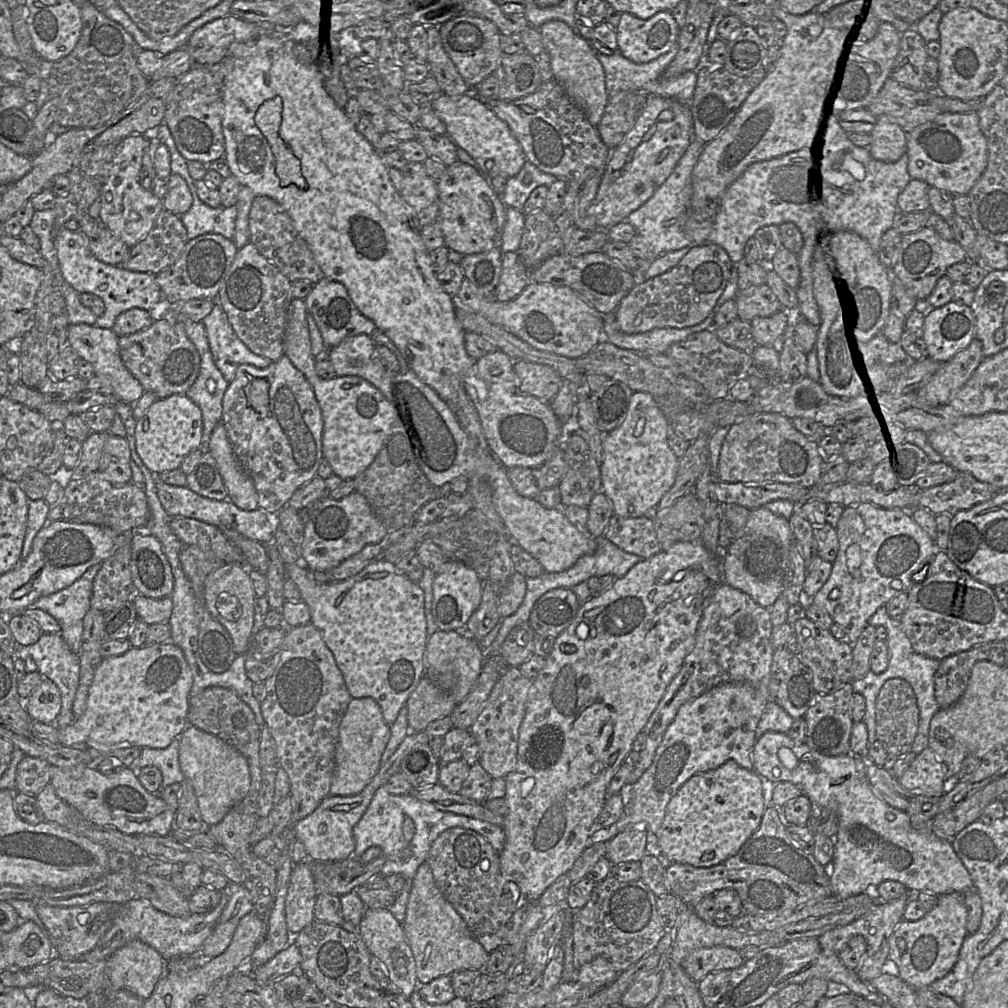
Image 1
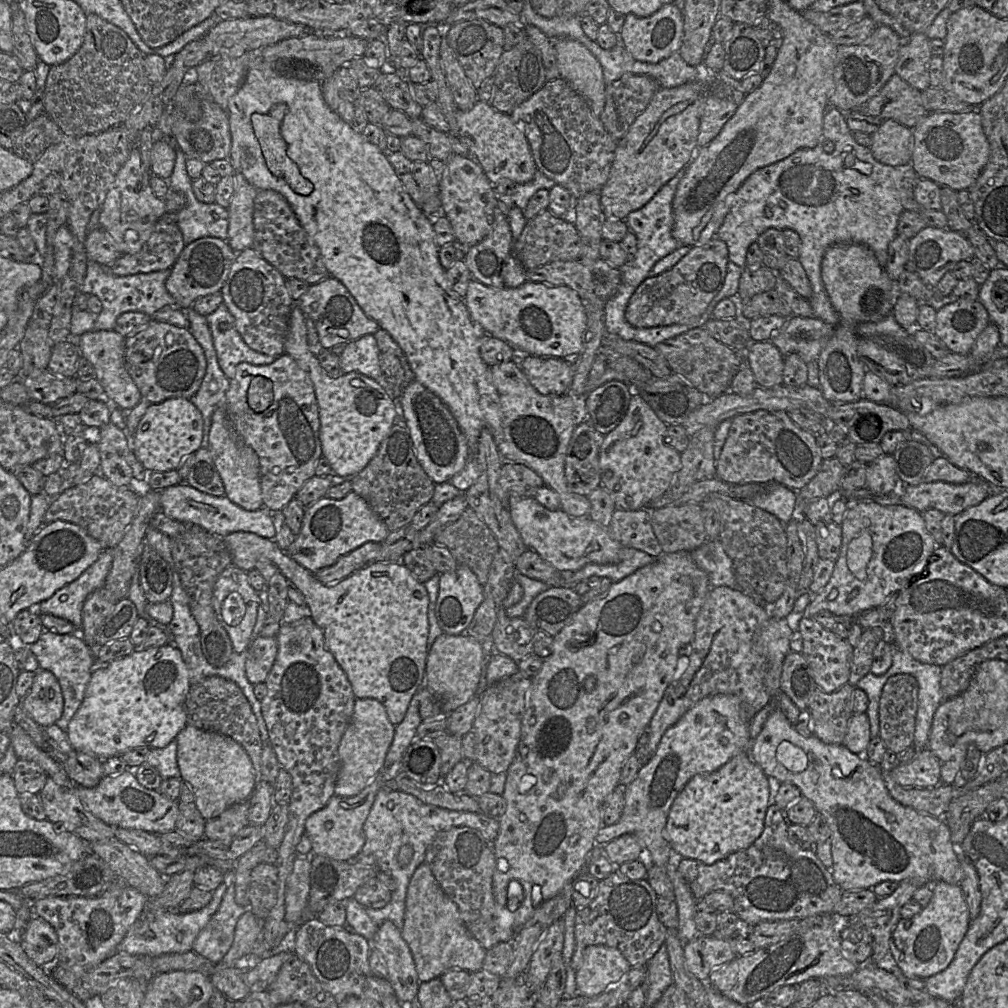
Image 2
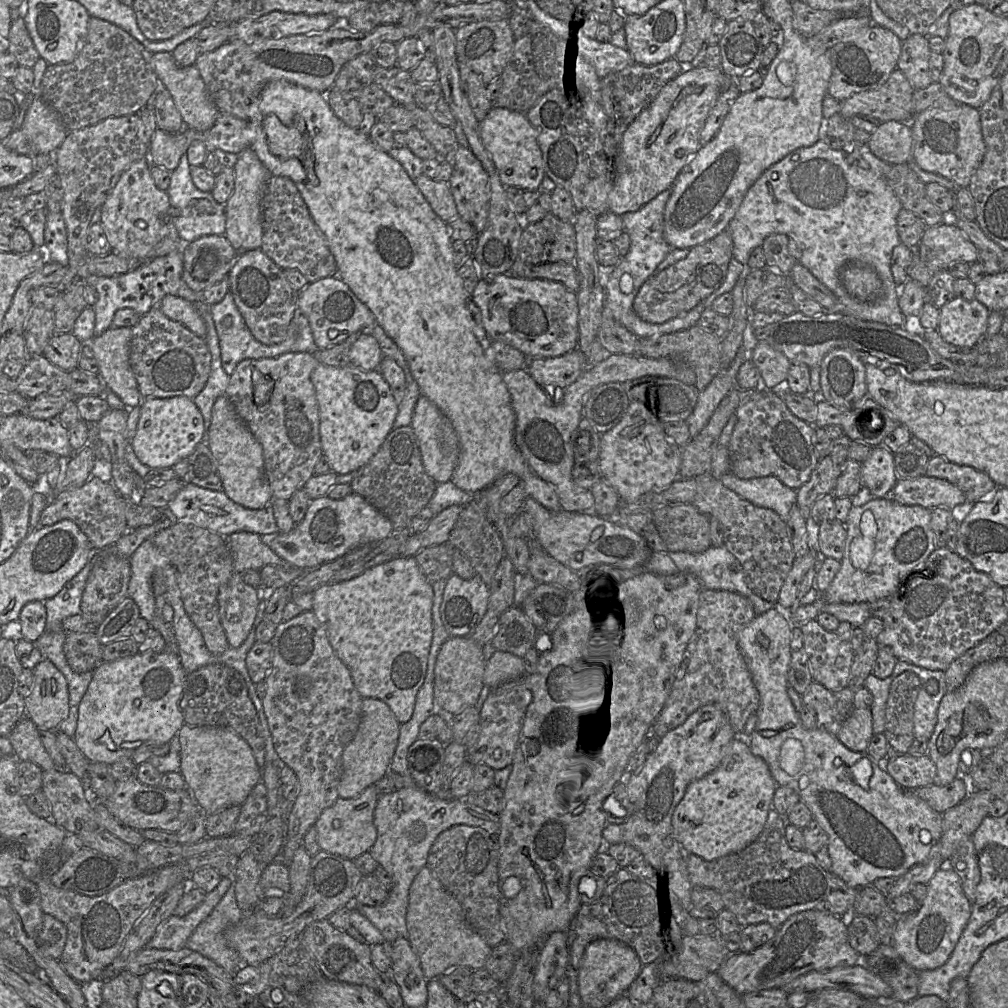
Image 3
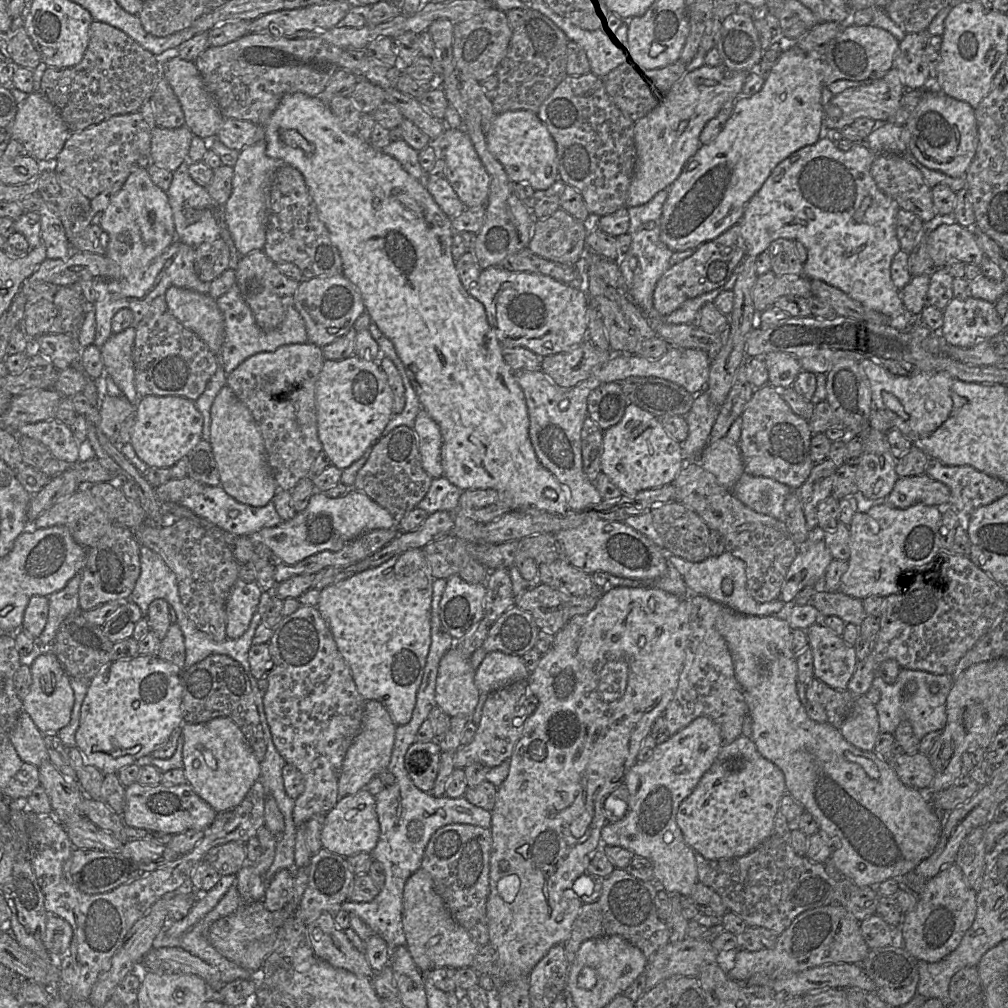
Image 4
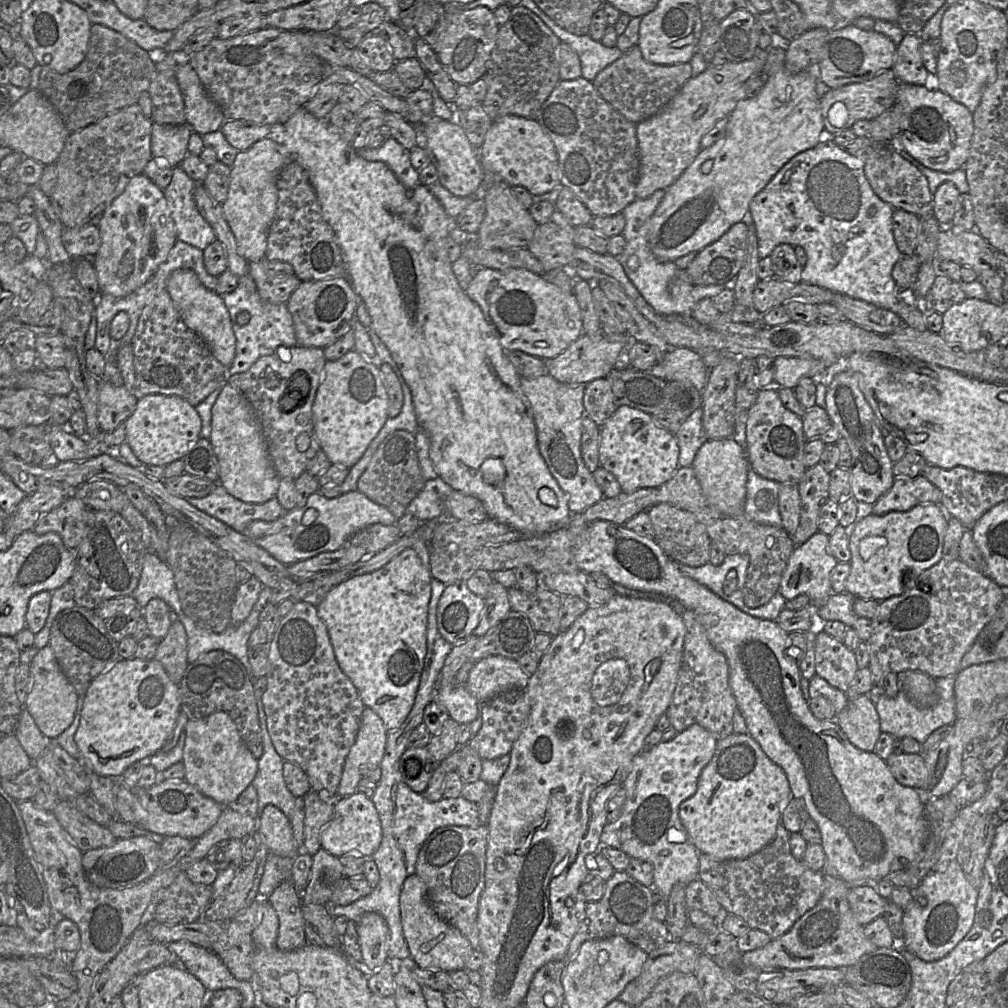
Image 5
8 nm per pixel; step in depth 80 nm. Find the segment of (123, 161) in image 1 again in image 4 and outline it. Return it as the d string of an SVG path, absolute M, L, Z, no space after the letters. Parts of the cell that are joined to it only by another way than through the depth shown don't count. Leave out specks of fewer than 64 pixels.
M140 168L130 174L130 176L125 181L122 188L112 197L107 208L103 211L102 218L99 224L102 229L108 234L108 247L106 256L111 259L114 263L119 266L120 275L119 277L112 277L111 279L122 279L126 278L129 282L137 282L142 278L146 267L156 258L160 253L162 253L168 246L170 246L176 239L176 231L173 220L173 213L171 206L169 204L169 199L166 191L163 191L158 186L156 186L150 178L150 175L146 168Z

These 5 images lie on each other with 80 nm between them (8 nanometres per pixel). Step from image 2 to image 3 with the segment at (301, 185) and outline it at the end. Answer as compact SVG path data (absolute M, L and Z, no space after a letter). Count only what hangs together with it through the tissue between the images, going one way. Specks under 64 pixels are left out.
M268 114L262 122L269 152L280 160L298 157L304 160L305 141L296 128L282 124L275 114Z

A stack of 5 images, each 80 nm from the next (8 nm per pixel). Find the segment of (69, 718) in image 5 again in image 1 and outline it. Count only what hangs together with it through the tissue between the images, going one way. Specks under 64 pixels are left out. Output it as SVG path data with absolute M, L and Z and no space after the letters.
M43 678L38 687L26 699L29 716L43 724L54 723L61 710L60 692L53 681Z

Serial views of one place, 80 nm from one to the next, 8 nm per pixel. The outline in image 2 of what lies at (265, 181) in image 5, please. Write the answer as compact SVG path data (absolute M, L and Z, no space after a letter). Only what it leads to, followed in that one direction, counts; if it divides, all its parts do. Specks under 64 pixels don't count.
M234 172L233 176L234 192L228 207L227 242L235 252L241 252L253 248L253 212L258 189L251 185L243 174Z

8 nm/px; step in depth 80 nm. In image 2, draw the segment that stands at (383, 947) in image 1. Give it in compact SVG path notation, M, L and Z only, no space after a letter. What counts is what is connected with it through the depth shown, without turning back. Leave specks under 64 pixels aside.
M391 921L383 922L372 939L371 947L382 955L387 968L387 979L401 1004L416 1000L420 981L411 951L401 930Z

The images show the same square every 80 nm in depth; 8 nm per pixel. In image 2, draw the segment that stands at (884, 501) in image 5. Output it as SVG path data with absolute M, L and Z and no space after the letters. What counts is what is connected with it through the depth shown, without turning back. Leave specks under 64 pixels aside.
M975 478L963 484L947 482L921 482L918 485L900 485L902 504L924 512L936 509L945 515L958 515L969 507L982 502L989 495L991 484Z

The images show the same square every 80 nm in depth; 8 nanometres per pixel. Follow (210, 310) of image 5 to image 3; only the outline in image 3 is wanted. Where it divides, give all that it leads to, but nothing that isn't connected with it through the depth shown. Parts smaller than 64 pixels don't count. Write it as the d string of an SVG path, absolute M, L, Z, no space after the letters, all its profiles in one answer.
M166 295L160 303L160 309L169 319L181 323L200 338L206 336L206 324L192 302Z

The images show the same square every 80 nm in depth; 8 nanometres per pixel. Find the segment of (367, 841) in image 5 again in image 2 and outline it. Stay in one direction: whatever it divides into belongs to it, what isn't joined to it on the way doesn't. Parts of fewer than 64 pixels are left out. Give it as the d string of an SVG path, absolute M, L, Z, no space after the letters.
M401 762L394 763L388 770L383 768L375 778L356 796L332 796L328 803L320 810L311 814L305 822L305 833L312 845L314 855L325 856L338 861L348 862L361 851L365 844L363 825L367 819L377 792L385 781L406 777L402 770Z

